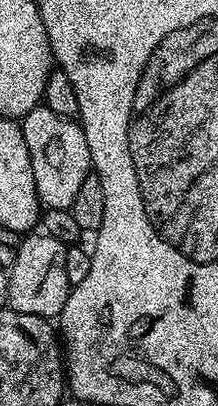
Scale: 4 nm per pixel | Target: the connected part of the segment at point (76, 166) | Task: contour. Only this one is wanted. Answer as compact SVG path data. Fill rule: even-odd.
M42 104L34 106L22 118L21 125L40 203L48 210L70 210L85 176L93 170L82 125L76 119L57 116L57 112Z

